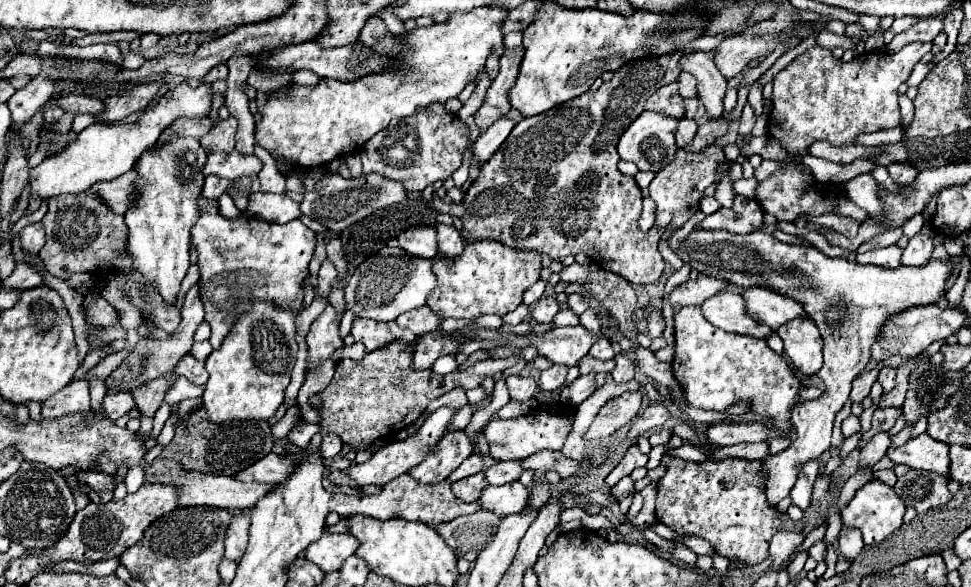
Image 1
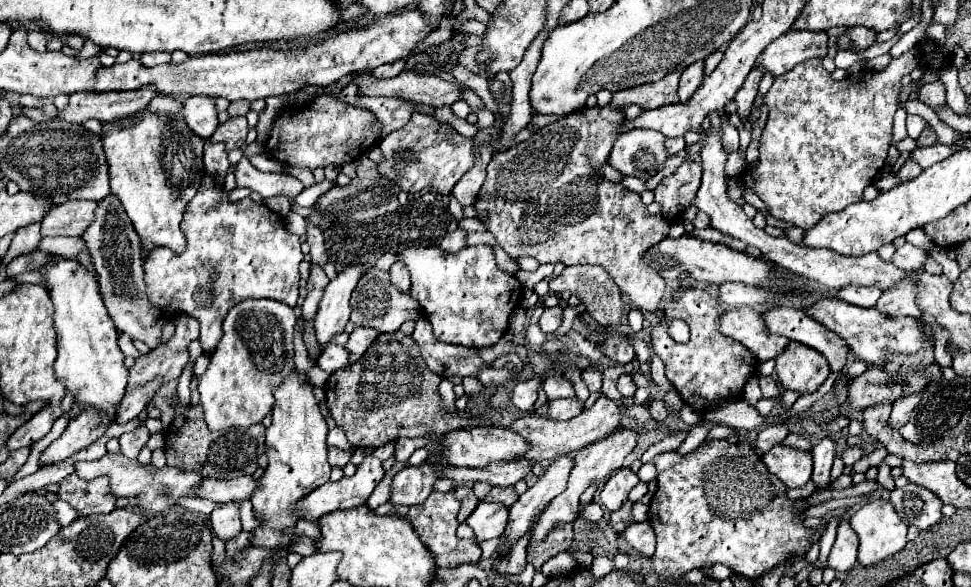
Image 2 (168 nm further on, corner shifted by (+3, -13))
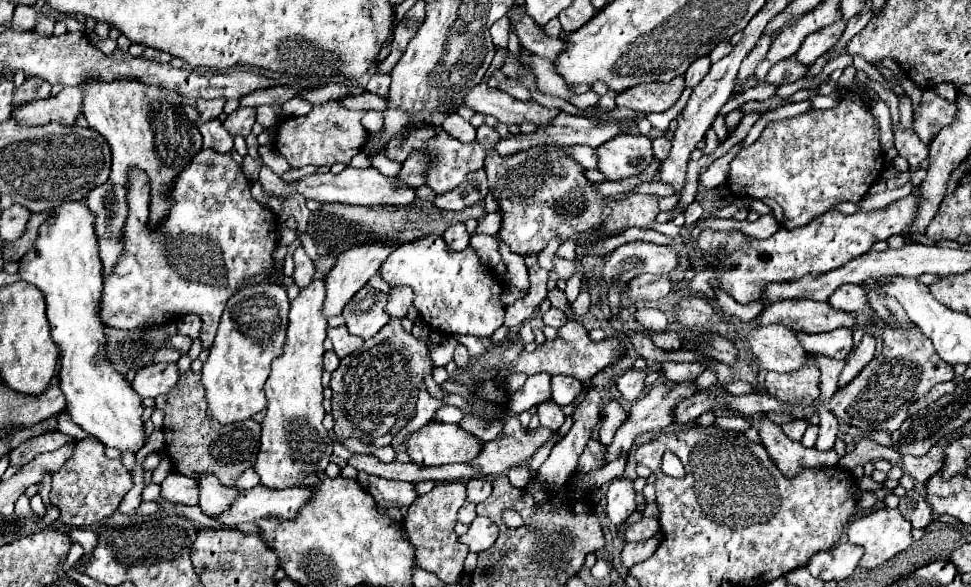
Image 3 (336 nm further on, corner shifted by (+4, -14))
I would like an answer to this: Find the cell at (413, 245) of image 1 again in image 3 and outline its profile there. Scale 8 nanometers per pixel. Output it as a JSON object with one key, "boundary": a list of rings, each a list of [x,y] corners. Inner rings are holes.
{"boundary":[[[392,286],[386,310],[390,310],[392,318],[404,318],[412,302],[414,302],[414,292],[410,290],[410,286]]]}

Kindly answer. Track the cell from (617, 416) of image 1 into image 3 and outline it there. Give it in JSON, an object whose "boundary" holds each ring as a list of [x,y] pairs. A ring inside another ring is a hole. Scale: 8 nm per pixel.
{"boundary":[[[510,418],[504,424],[502,434],[486,442],[482,448],[482,454],[472,462],[472,466],[480,468],[484,476],[498,476],[504,470],[510,470],[514,466],[526,464],[534,452],[550,442],[556,436],[556,432],[538,426],[538,428],[524,428],[516,418]]]}

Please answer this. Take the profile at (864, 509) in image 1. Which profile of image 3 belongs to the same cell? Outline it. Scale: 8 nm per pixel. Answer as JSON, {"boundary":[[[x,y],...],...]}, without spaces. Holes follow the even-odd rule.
{"boundary":[[[880,508],[880,510],[874,510],[870,514],[864,514],[856,520],[852,520],[848,524],[846,532],[848,532],[848,542],[864,546],[864,556],[860,560],[860,566],[862,568],[876,568],[912,544],[910,530],[912,530],[910,522],[906,522],[898,510]]]}

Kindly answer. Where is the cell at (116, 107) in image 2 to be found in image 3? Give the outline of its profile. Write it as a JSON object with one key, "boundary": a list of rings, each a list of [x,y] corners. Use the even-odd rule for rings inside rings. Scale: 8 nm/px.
{"boundary":[[[84,86],[64,88],[58,96],[50,96],[46,100],[38,100],[26,106],[20,106],[12,112],[20,124],[38,126],[58,122],[64,126],[74,126],[78,116],[82,114],[82,92]]]}

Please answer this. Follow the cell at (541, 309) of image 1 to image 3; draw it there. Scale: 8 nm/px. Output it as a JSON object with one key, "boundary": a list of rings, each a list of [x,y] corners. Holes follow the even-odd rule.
{"boundary":[[[550,308],[544,316],[542,316],[542,322],[544,322],[544,326],[552,326],[552,328],[562,328],[564,324],[566,324],[566,320],[568,320],[568,316],[564,314],[564,312],[560,312],[560,310],[556,310],[556,308]]]}

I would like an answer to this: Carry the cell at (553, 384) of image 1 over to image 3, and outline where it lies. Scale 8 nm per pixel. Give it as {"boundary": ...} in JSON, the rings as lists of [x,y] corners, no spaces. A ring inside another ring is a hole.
{"boundary":[[[552,376],[552,400],[560,406],[572,404],[584,390],[584,384],[570,376]]]}

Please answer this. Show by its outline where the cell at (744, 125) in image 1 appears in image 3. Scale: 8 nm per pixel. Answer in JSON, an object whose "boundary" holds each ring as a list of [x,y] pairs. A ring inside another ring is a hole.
{"boundary":[[[760,38],[758,44],[754,46],[754,50],[744,58],[744,62],[742,62],[742,66],[740,66],[740,72],[738,72],[738,78],[736,78],[734,92],[740,90],[742,82],[746,82],[748,78],[754,76],[754,70],[756,70],[756,66],[766,58],[766,52],[768,52],[770,44],[772,44],[772,38]]]}

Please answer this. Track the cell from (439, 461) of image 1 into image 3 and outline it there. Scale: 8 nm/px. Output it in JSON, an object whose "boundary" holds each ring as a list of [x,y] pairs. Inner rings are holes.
{"boundary":[[[358,472],[360,486],[368,490],[376,504],[382,508],[392,508],[392,506],[410,506],[416,498],[416,486],[412,482],[400,482],[400,480],[386,480],[380,476],[370,476],[366,472]]]}

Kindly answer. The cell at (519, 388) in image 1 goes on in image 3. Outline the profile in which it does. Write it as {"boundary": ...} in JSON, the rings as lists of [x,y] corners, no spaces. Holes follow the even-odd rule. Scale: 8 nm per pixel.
{"boundary":[[[534,374],[528,376],[526,384],[510,396],[508,406],[514,412],[524,412],[536,404],[542,404],[548,398],[550,398],[550,374]]]}

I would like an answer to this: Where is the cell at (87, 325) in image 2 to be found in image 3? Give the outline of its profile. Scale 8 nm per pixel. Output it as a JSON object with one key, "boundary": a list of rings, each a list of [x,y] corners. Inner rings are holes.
{"boundary":[[[84,200],[82,202],[64,202],[62,206],[58,206],[58,210],[52,210],[52,218],[48,218],[48,222],[44,222],[44,226],[40,226],[40,234],[38,234],[38,240],[36,240],[36,246],[34,250],[30,250],[22,260],[20,260],[20,270],[18,270],[20,278],[24,282],[30,282],[34,286],[38,286],[42,292],[44,292],[44,298],[46,298],[46,314],[48,314],[48,322],[52,326],[52,340],[56,342],[58,350],[60,350],[60,390],[64,392],[66,396],[66,406],[68,406],[68,412],[72,416],[72,420],[82,428],[86,430],[88,434],[92,434],[94,438],[98,438],[104,446],[112,446],[112,448],[118,448],[118,450],[130,450],[130,452],[138,452],[146,438],[144,438],[144,424],[140,420],[142,416],[142,400],[138,398],[138,394],[134,394],[132,386],[128,384],[128,380],[114,368],[114,364],[106,358],[106,324],[102,322],[100,318],[100,298],[102,298],[102,262],[100,262],[100,256],[98,256],[98,244],[96,244],[96,234],[94,234],[94,214],[86,208]]]}

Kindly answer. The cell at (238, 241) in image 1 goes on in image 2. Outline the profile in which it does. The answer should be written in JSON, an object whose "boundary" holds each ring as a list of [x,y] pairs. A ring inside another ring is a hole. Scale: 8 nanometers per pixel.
{"boundary":[[[205,173],[199,193],[187,205],[187,211],[181,221],[181,229],[187,239],[185,253],[175,255],[171,249],[165,247],[145,249],[143,271],[145,271],[147,295],[149,301],[165,313],[165,317],[173,317],[179,313],[195,317],[201,323],[199,341],[207,355],[211,355],[217,343],[221,341],[223,335],[221,323],[227,311],[235,305],[235,301],[243,301],[249,297],[255,299],[267,297],[267,299],[283,301],[289,307],[295,307],[299,299],[299,263],[303,261],[301,241],[297,235],[291,235],[285,229],[285,223],[277,213],[273,213],[261,203],[255,203],[251,197],[245,197],[241,201],[229,201],[223,183],[219,183],[213,175]]]}

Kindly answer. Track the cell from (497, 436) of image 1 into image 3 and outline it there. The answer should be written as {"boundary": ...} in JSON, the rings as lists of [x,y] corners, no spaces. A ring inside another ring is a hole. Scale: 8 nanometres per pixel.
{"boundary":[[[430,422],[406,440],[410,460],[420,466],[472,462],[482,452],[482,442],[456,424]]]}

